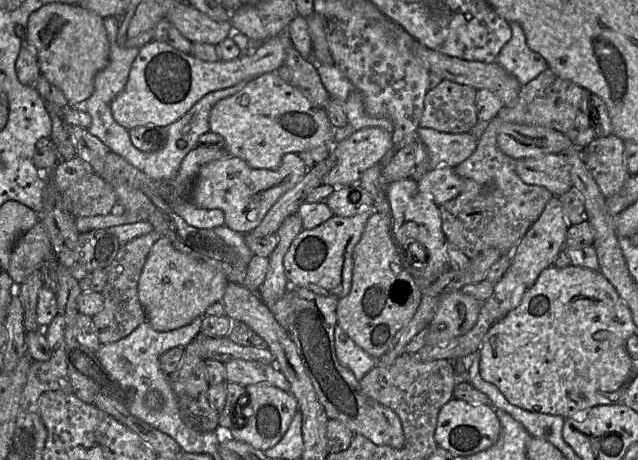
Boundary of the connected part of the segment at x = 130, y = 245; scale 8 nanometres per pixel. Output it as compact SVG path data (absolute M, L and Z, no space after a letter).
M153 230L121 244L117 255L105 268L107 282L101 291L103 309L91 317L92 326L101 345L114 343L127 337L146 320L144 310L139 302L138 281L151 247L161 237L161 233Z

